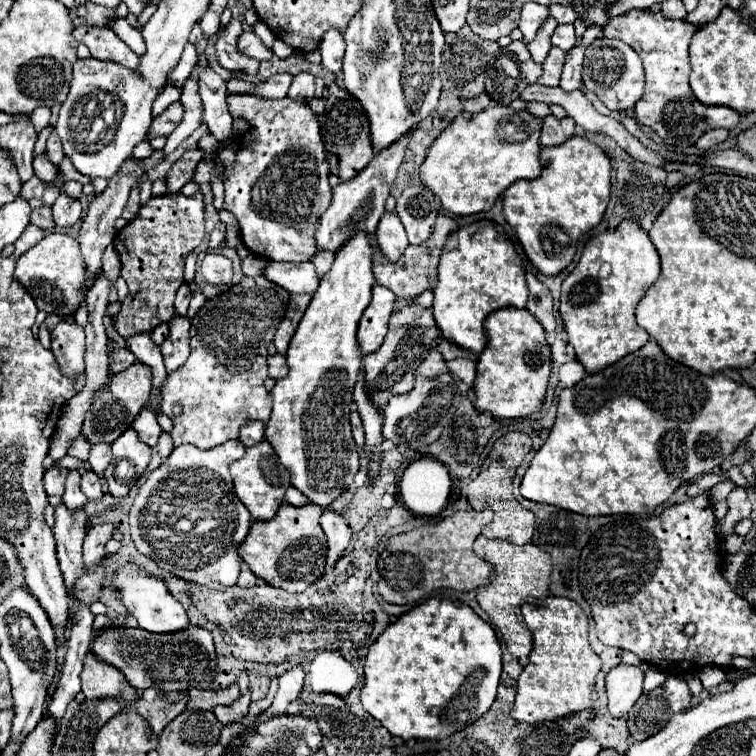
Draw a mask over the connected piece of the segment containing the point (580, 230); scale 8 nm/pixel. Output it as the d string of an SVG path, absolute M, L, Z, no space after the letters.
M575 135L561 147L543 147L541 167L539 179L515 181L503 193L503 213L515 229L529 261L543 275L557 275L573 261L577 239L603 219L611 189L611 163L603 149Z

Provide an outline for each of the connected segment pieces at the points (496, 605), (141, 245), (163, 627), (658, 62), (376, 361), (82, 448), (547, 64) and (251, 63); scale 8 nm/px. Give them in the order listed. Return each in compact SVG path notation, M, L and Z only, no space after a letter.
M479 535L475 539L475 553L489 561L495 567L495 579L477 589L477 603L489 615L491 623L501 631L507 651L519 659L531 653L531 631L525 627L521 617L521 605L527 599L543 599L549 595L549 575L551 575L551 557L535 547L533 543L527 545L513 545L509 541L491 541Z
M181 193L173 195L161 195L161 197L151 197L137 213L133 221L129 221L113 239L113 245L121 257L121 277L129 285L129 295L123 301L123 307L117 315L117 331L121 337L131 337L135 333L149 333L157 325L167 323L173 315L173 299L177 289L185 283L183 279L183 269L185 269L185 259L187 255L203 241L205 237L205 207L203 207L203 195L195 193L193 197L185 197Z
M127 565L117 571L113 585L117 587L117 593L121 595L129 613L137 619L139 629L145 629L149 633L177 633L189 627L189 617L185 609L181 607L181 603L177 603L171 597L171 593L165 589L165 583L161 579L141 573L135 565Z
M633 9L627 15L611 19L603 29L603 37L625 41L643 61L647 81L645 95L635 105L635 119L677 149L695 145L709 129L733 129L741 119L741 115L729 107L705 107L695 99L689 87L689 43L695 31L695 25L665 19L661 13L651 13L647 9Z
M411 303L411 305L401 307L399 311L393 311L393 315L389 319L389 333L385 335L383 345L375 353L363 357L367 393L379 409L383 409L391 397L409 393L413 389L415 369L429 355L429 349L433 347L433 343L439 335L441 333L433 319L431 307L421 307L421 305Z
M79 435L79 439L75 439L75 441L71 443L71 447L69 447L69 451L67 451L67 453L69 453L71 457L75 457L75 459L87 461L89 449L91 449L91 445L89 445L89 443L85 443L85 437L83 437L83 435Z
M551 47L547 59L543 61L543 75L539 77L539 85L547 85L547 87L557 87L559 79L561 79L561 69L565 63L565 51L561 51L559 47Z
M231 19L217 43L215 43L215 57L219 61L219 65L227 71L233 71L233 73L247 73L247 75L255 75L259 71L259 61L257 59L251 59L247 55L243 55L239 49L237 49L237 39L239 35L243 33L243 27L241 27L241 21L239 19Z

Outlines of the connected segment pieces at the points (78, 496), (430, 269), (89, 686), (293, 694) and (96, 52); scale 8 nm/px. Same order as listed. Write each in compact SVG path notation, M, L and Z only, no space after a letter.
M77 469L69 471L69 475L67 475L67 485L65 485L65 495L63 495L63 503L65 503L71 511L83 509L83 505L85 505L85 501L87 501L85 495L81 493L81 489L79 489L79 479L81 479L81 475L79 475Z
M439 215L429 241L425 241L421 245L409 245L407 251L401 255L401 259L397 263L387 261L385 255L381 253L381 249L377 247L377 251L373 251L373 275L375 275L377 283L389 287L397 297L417 297L425 289L433 289L437 285L437 263L439 263L441 249L447 241L449 233L455 231L455 229L457 229L457 223L451 217Z
M91 651L87 653L83 661L83 671L81 671L81 691L87 699L97 699L97 697L121 697L129 705L133 705L139 699L139 693L133 691L127 685L125 675L109 663L103 663L97 659Z
M295 665L289 671L285 671L279 677L279 691L277 691L271 707L259 715L259 721L269 719L271 715L283 715L283 713L287 713L287 705L291 701L295 701L299 697L299 693L301 693L303 679L305 679L305 671L303 671L301 665Z
M81 25L73 31L73 35L77 41L81 41L89 47L89 51L95 59L113 61L113 63L119 63L131 71L137 71L139 57L121 39L117 39L115 31L111 31L109 27Z

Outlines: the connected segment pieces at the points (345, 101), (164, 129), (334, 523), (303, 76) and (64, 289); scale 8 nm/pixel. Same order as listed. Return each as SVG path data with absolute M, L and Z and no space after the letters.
M337 87L331 95L331 101L327 101L325 113L321 117L321 133L325 149L339 157L341 181L353 179L375 157L375 151L369 147L369 119L365 119L365 111L361 111L359 103L341 87Z
M179 101L171 103L159 117L153 119L153 123L147 131L147 139L169 135L181 123L181 117L183 117L183 105Z
M329 507L321 515L321 527L327 535L327 545L329 545L327 563L335 565L335 561L341 557L341 553L347 549L347 545L351 541L351 527L345 523L341 513L337 513Z
M299 73L293 77L291 89L289 89L291 99L309 101L313 99L313 93L315 93L315 77L311 73Z
M49 233L41 243L31 247L17 261L15 277L31 293L39 311L59 317L73 317L81 303L87 299L87 291L95 283L95 277L87 277L87 265L79 251L77 239L63 233Z

